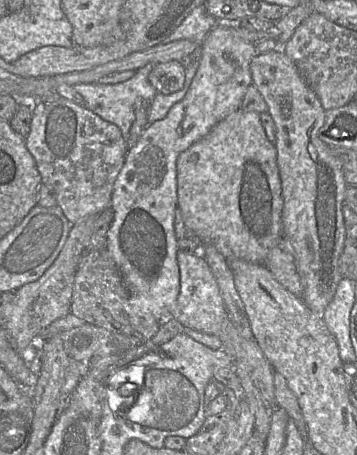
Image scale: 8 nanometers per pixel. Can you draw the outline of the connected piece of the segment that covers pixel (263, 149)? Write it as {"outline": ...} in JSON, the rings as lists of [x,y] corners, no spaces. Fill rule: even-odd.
{"outline":[[[238,110],[217,123],[211,131],[202,139],[193,143],[185,151],[181,152],[176,160],[177,170],[177,206],[183,217],[183,221],[190,229],[194,237],[203,244],[212,244],[225,257],[236,257],[253,263],[265,264],[268,252],[280,241],[283,240],[282,210],[283,197],[282,186],[277,165],[277,150],[265,134],[261,124],[260,114],[257,112],[244,112]]]}

